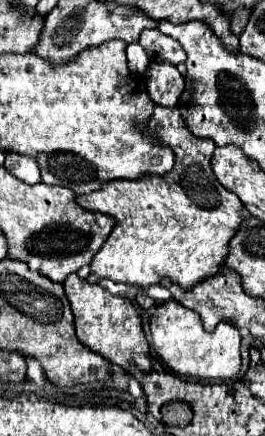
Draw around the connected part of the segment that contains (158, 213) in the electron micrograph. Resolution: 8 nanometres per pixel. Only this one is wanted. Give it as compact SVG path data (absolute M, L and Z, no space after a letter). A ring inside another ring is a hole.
M155 105L153 117L149 117L143 123L137 123L137 127L147 129L153 143L171 147L175 151L175 165L165 175L147 173L147 175L141 175L139 179L115 179L115 181L103 183L99 191L75 197L77 205L81 205L83 209L111 215L115 221L113 231L109 233L99 253L91 259L89 267L91 267L91 273L95 273L97 277L111 279L115 283L133 283L133 285L145 287L145 285L159 283L163 277L169 277L173 283L181 285L183 289L191 289L195 283L215 273L223 263L223 257L227 255L227 241L243 221L243 205L235 193L227 191L213 177L211 153L215 149L215 143L211 139L193 137L187 131L177 107Z

